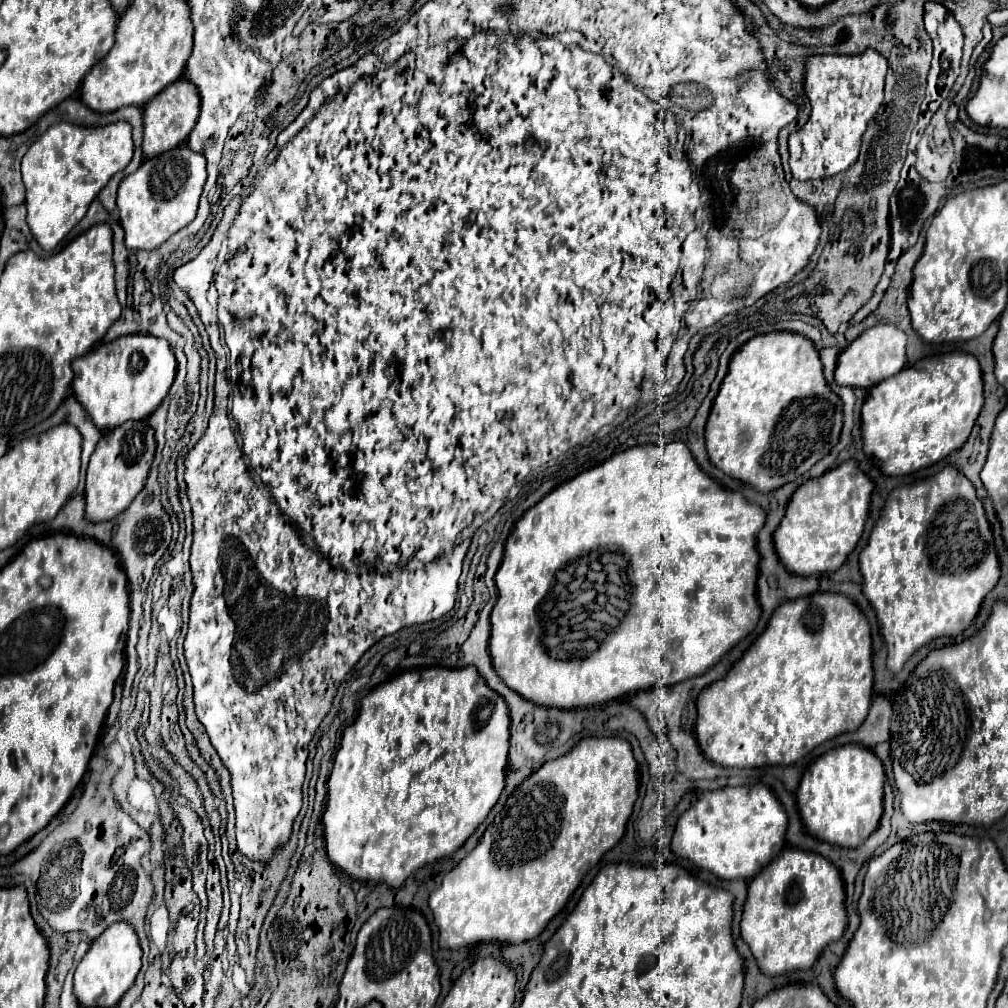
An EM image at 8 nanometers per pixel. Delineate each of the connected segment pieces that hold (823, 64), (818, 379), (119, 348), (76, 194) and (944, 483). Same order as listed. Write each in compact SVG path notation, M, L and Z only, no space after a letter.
M869 48L855 56L809 56L803 66L803 92L811 104L811 116L799 134L789 136L789 166L797 180L823 180L857 162L861 136L883 104L887 60Z
M769 332L769 334L761 334L761 336L751 338L749 342L745 342L733 354L733 358L729 362L729 374L725 376L725 380L721 384L721 390L719 390L715 402L713 402L713 410L711 410L709 420L707 420L707 430L705 430L707 454L709 454L709 460L719 470L723 470L725 474L729 474L729 476L753 486L759 492L773 492L773 490L781 488L783 484L793 482L795 478L807 474L821 458L825 458L831 452L831 448L839 442L841 426L843 426L843 402L841 402L841 398L837 398L837 394L833 394L833 390L829 390L829 386L825 382L823 364L819 360L819 352L817 352L815 344L809 338L805 338L803 334L797 334L797 332Z
M151 334L119 336L109 344L99 344L89 354L73 362L73 392L99 430L111 430L127 420L143 420L169 394L175 380L175 356L163 338Z
M71 122L51 124L21 160L23 184L27 188L27 224L39 246L51 252L67 232L79 224L89 204L105 184L131 162L133 140L129 122L105 126L81 126Z
M945 466L939 474L927 480L891 492L881 518L875 522L869 542L859 556L859 566L863 574L863 592L881 622L881 632L889 652L887 668L893 674L899 674L905 662L921 646L941 636L959 636L969 628L979 614L983 598L995 588L1001 576L983 502L973 484L955 466Z

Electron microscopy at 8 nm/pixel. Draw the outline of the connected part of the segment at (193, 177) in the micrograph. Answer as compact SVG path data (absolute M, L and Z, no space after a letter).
M181 144L155 158L143 160L137 172L129 174L117 192L117 208L129 250L155 250L175 232L185 228L197 212L197 204L207 180L205 156Z

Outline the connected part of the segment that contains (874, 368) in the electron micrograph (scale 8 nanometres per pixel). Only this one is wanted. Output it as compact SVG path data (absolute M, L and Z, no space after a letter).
M879 324L865 330L865 334L861 334L845 348L845 352L841 352L835 370L835 382L851 388L865 388L865 390L873 388L875 384L895 376L905 368L905 344L907 334L897 326Z

